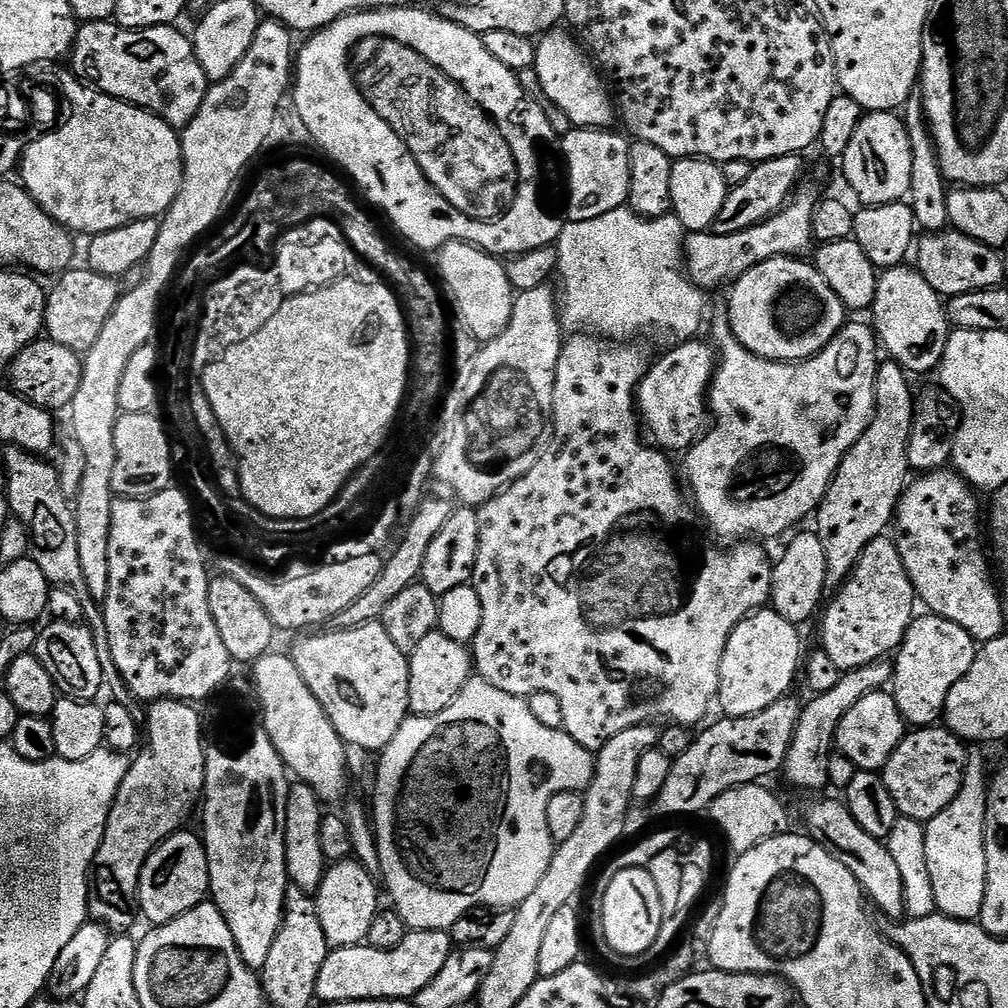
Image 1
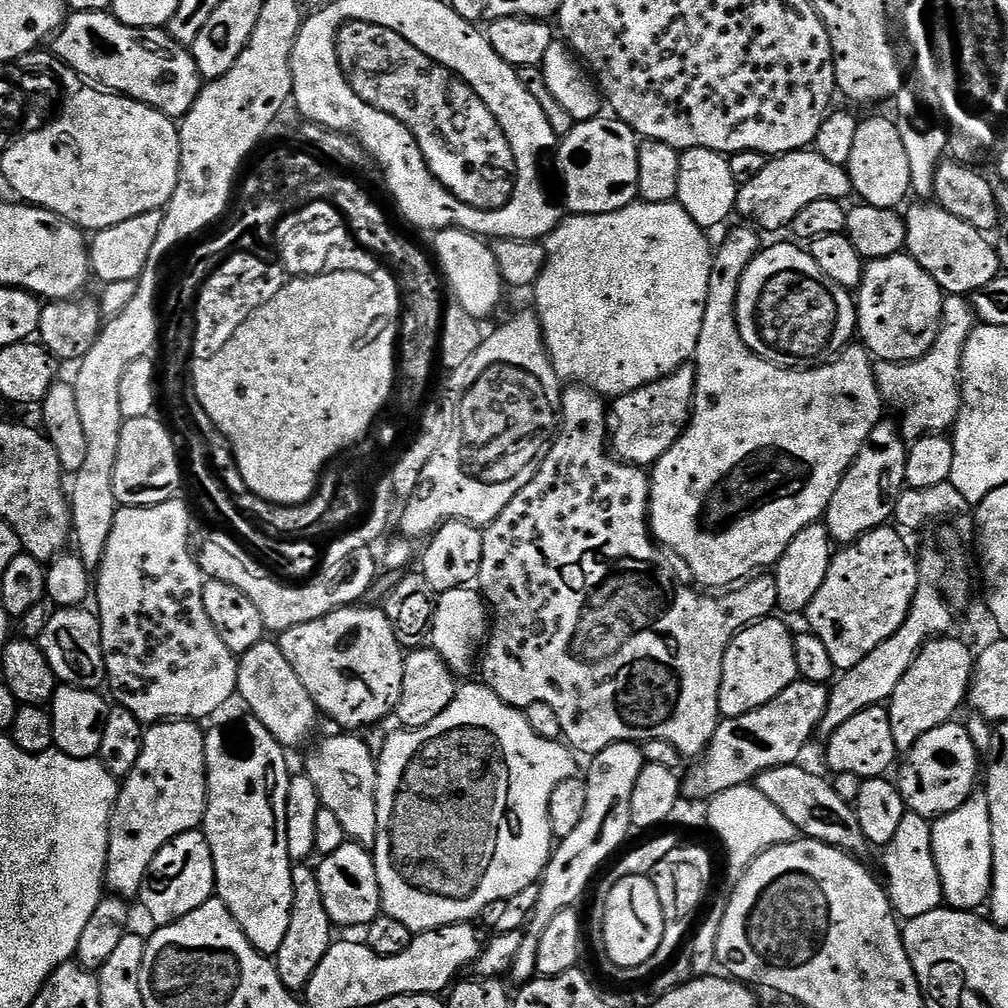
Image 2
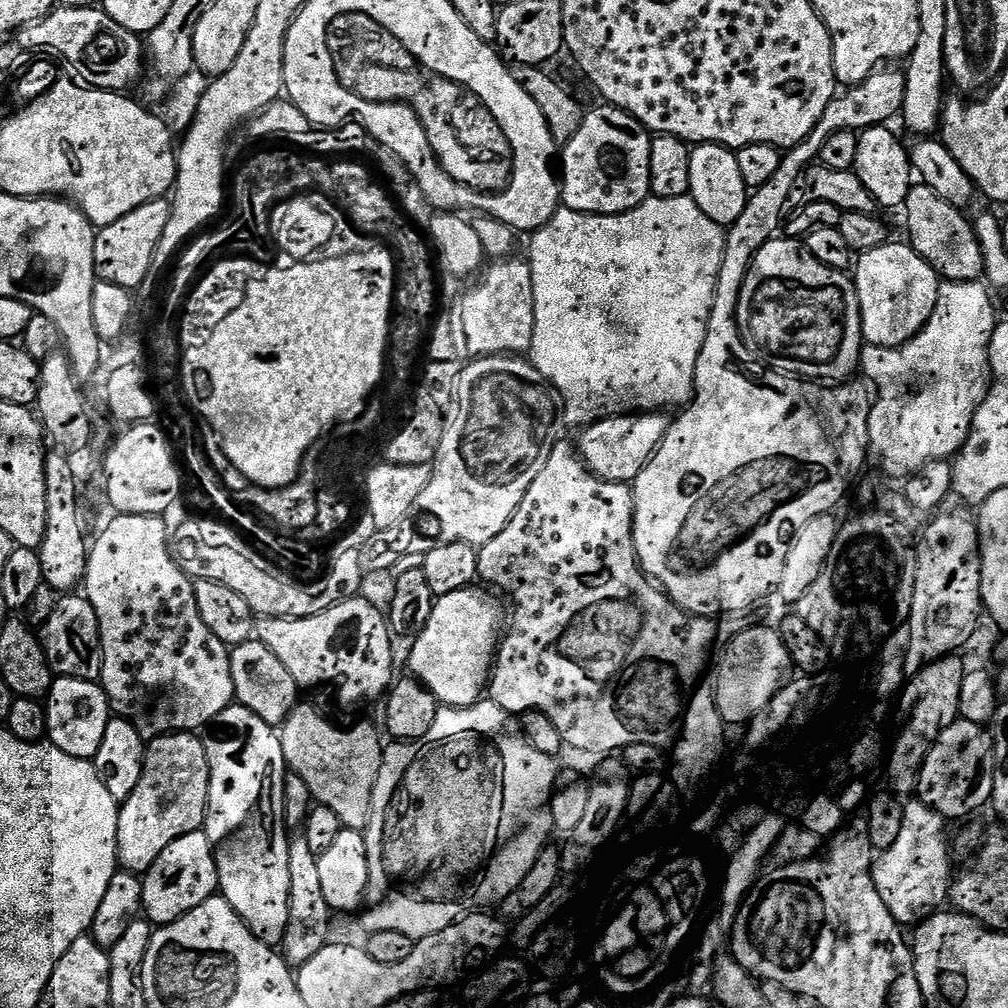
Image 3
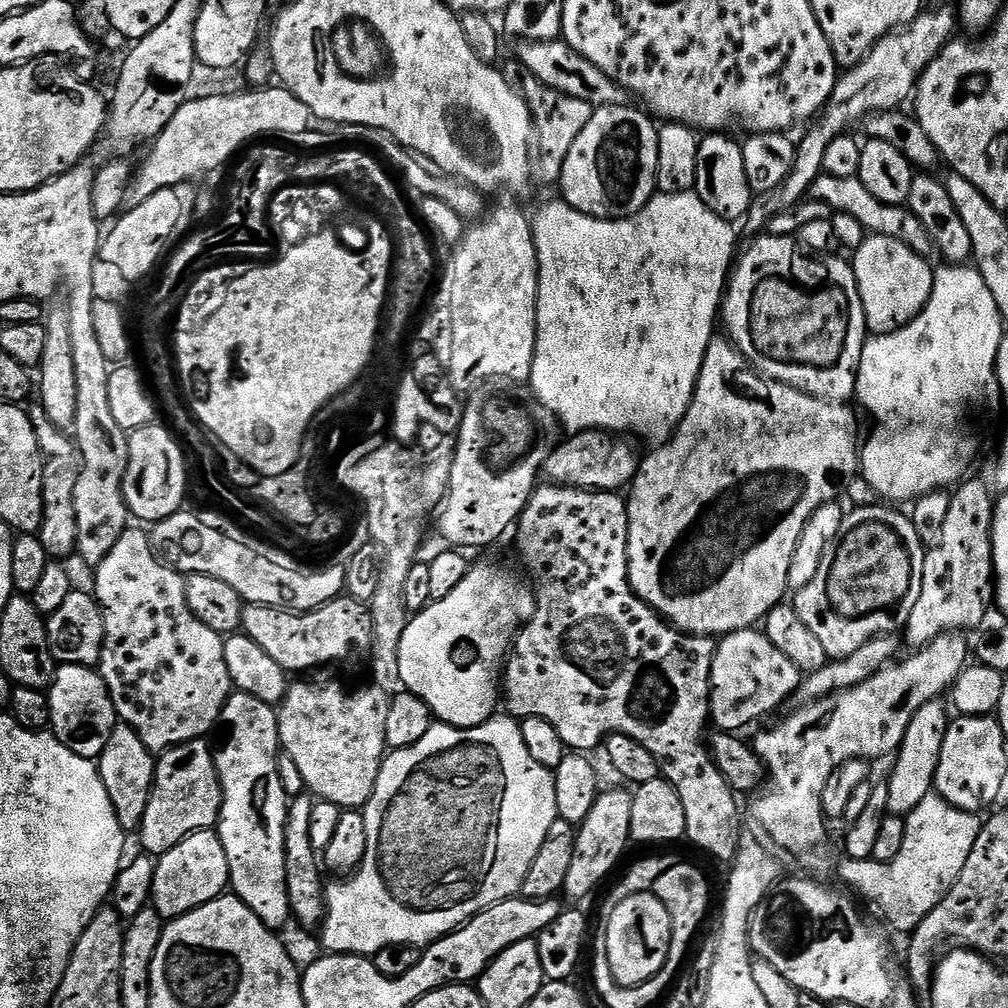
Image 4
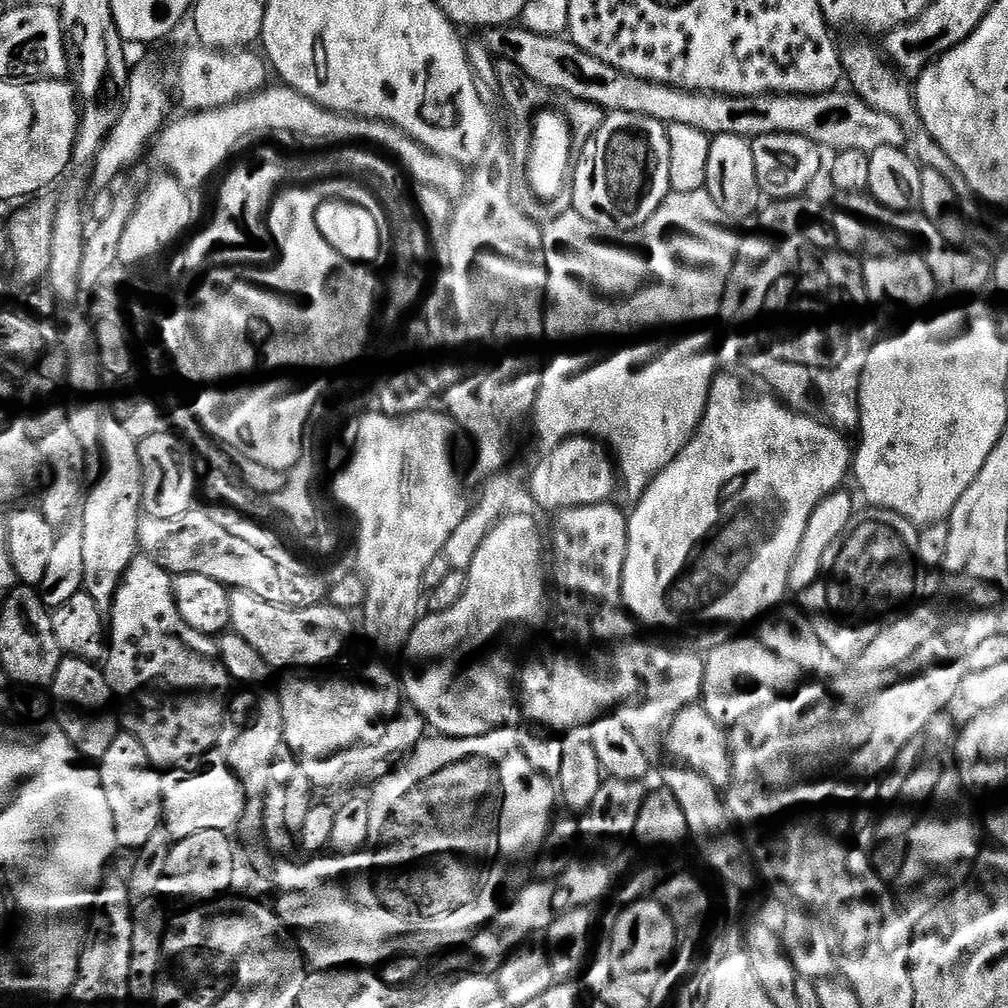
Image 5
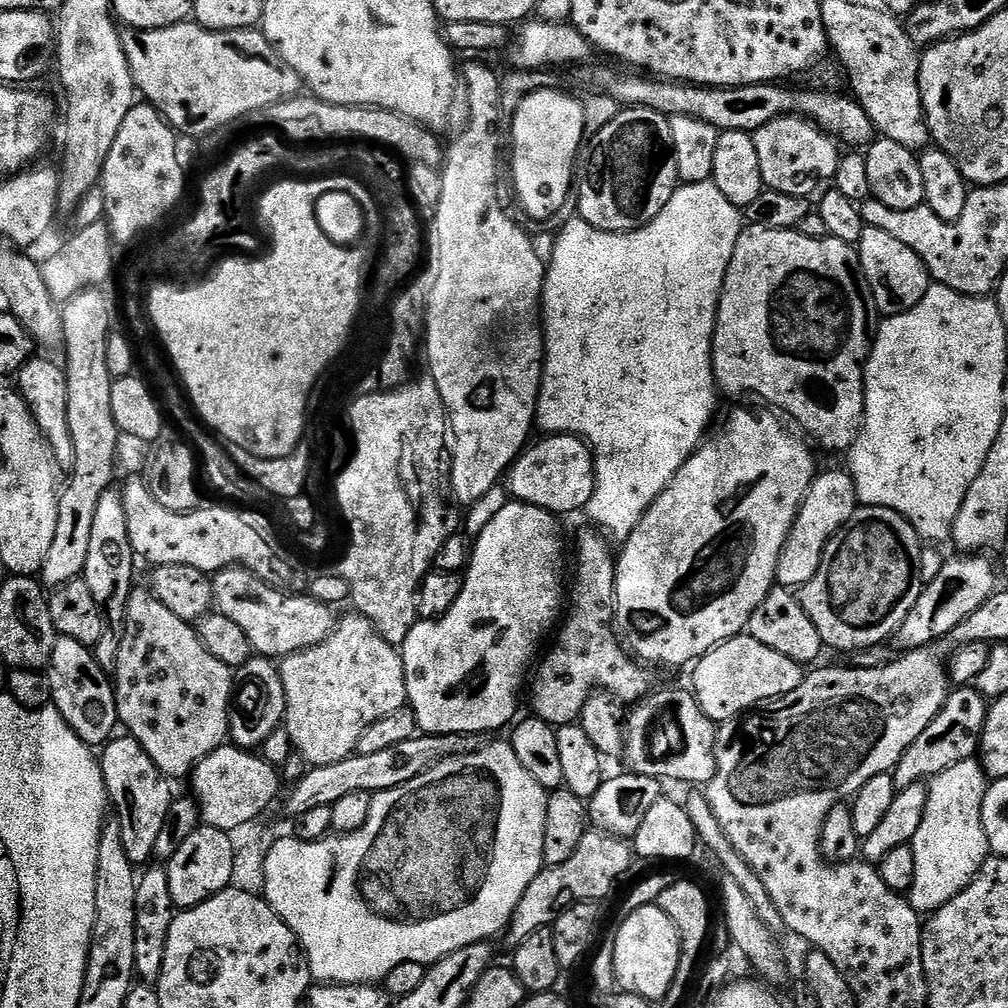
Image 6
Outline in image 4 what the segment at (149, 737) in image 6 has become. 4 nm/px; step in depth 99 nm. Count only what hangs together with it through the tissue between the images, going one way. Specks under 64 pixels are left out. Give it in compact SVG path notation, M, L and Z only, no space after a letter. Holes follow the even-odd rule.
M129 526L125 528L122 538L118 538L118 542L114 542L114 550L110 550L110 554L106 554L106 558L100 564L95 565L96 572L96 588L94 587L94 595L96 603L99 604L104 612L104 649L100 655L98 671L100 676L106 682L110 698L116 707L117 717L123 723L131 726L138 734L138 738L142 738L142 742L154 754L163 754L169 748L177 748L179 744L185 744L191 740L199 740L207 737L208 731L212 727L217 727L220 719L220 712L224 709L230 693L233 691L234 685L230 674L226 670L226 654L224 653L225 637L219 632L210 630L210 626L206 626L202 622L198 622L198 618L190 610L190 606L186 602L186 590L184 589L186 580L181 573L175 568L168 567L155 552L152 551L152 541L147 531L143 532L140 528Z

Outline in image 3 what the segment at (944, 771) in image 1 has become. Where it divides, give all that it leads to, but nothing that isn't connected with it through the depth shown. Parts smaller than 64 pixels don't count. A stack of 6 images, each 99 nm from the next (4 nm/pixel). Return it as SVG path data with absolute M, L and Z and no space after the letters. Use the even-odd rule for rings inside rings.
M957 719L932 743L920 768L915 795L945 821L967 821L980 807L992 799L994 790L994 746L991 731L985 725Z

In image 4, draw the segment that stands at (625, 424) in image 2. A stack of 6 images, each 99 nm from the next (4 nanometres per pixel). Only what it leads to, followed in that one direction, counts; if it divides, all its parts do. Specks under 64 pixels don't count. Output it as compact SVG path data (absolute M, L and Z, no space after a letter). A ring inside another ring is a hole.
M599 430L591 432L577 432L567 437L565 444L560 444L551 449L548 454L548 461L544 464L543 475L548 475L547 479L553 484L561 485L565 488L587 488L590 492L615 492L627 489L636 476L636 471L640 468L640 460L636 452L628 444L623 444L623 439L613 438L609 433Z

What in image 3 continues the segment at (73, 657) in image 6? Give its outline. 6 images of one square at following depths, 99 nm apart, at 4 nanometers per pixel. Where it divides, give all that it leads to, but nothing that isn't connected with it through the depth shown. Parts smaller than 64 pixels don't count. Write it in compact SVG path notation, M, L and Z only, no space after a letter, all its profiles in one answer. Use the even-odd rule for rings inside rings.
M69 676L53 679L52 689L46 697L48 710L47 739L58 750L79 760L95 761L98 746L110 719L110 705L103 687L94 680L79 680Z

